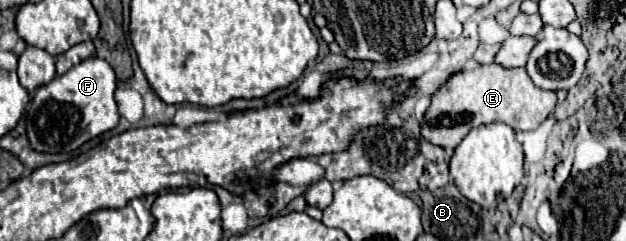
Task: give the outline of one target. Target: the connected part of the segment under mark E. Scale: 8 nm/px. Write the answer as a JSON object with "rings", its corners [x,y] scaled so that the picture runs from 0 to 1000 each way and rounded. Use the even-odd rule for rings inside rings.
{"rings":[[[794,261],[768,270],[756,295],[727,303],[711,361],[704,361],[688,419],[688,444],[679,477],[676,510],[676,568],[711,618],[727,618],[740,568],[775,510],[810,510],[823,544],[848,544],[858,535],[877,469],[883,469],[890,402],[883,378],[867,378],[851,353],[848,320],[835,278],[810,286]]]}

